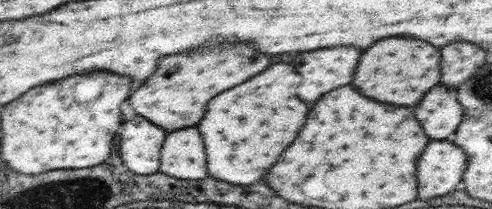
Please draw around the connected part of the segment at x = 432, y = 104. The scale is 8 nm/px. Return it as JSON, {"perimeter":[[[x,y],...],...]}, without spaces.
{"perimeter":[[[439,84],[417,104],[415,116],[431,140],[443,140],[457,130],[464,112],[457,98]]]}

